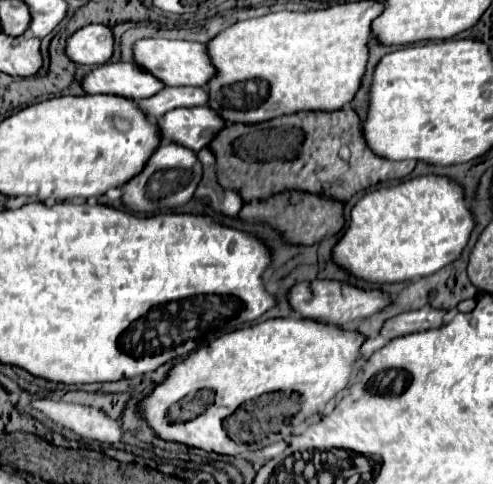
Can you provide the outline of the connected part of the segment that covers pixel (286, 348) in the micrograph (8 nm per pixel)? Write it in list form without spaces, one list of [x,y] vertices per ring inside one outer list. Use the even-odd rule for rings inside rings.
[[[275,318],[275,320],[265,320],[259,322],[255,326],[247,326],[247,328],[239,328],[233,332],[227,332],[219,338],[215,338],[209,346],[197,348],[195,352],[191,352],[185,360],[177,362],[167,376],[163,378],[163,382],[159,382],[139,404],[139,416],[147,422],[147,426],[157,434],[157,438],[163,438],[165,442],[179,442],[191,448],[199,448],[205,452],[215,452],[215,454],[227,454],[227,456],[235,456],[241,454],[245,448],[241,448],[241,444],[235,444],[233,440],[227,438],[225,428],[221,426],[221,420],[231,416],[243,402],[253,400],[265,392],[297,392],[299,396],[303,396],[303,418],[307,418],[313,412],[323,412],[325,404],[335,398],[337,392],[345,390],[351,382],[353,376],[353,368],[351,364],[359,358],[359,348],[365,342],[365,338],[359,332],[343,332],[335,326],[323,324],[323,322],[313,322],[313,320],[301,320],[301,318]],[[197,390],[211,390],[215,394],[215,400],[211,406],[205,408],[203,414],[199,414],[193,420],[187,422],[179,422],[173,424],[169,422],[169,408],[173,404],[177,404],[181,398],[185,398],[189,392],[197,392]]]

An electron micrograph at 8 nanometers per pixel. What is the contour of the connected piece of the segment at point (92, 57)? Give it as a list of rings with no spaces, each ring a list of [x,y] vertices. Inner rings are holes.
[[[103,24],[83,26],[73,36],[69,36],[65,44],[65,54],[77,64],[105,64],[113,54],[113,34]]]

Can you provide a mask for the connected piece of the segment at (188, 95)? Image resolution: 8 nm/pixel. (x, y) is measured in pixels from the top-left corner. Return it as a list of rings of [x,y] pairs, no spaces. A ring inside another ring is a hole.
[[[167,86],[161,92],[143,98],[137,102],[137,108],[143,108],[145,116],[159,120],[165,112],[173,108],[193,108],[183,104],[207,104],[207,90],[205,88],[193,88],[193,86]]]

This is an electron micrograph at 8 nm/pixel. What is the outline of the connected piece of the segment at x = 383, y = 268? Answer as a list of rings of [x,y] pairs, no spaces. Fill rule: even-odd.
[[[419,176],[365,194],[351,208],[347,230],[335,244],[331,252],[331,260],[339,268],[347,270],[351,276],[365,280],[369,284],[409,282],[409,280],[429,276],[441,270],[443,266],[455,262],[469,240],[471,228],[473,228],[473,218],[471,212],[467,210],[463,188],[457,182],[443,176]]]

